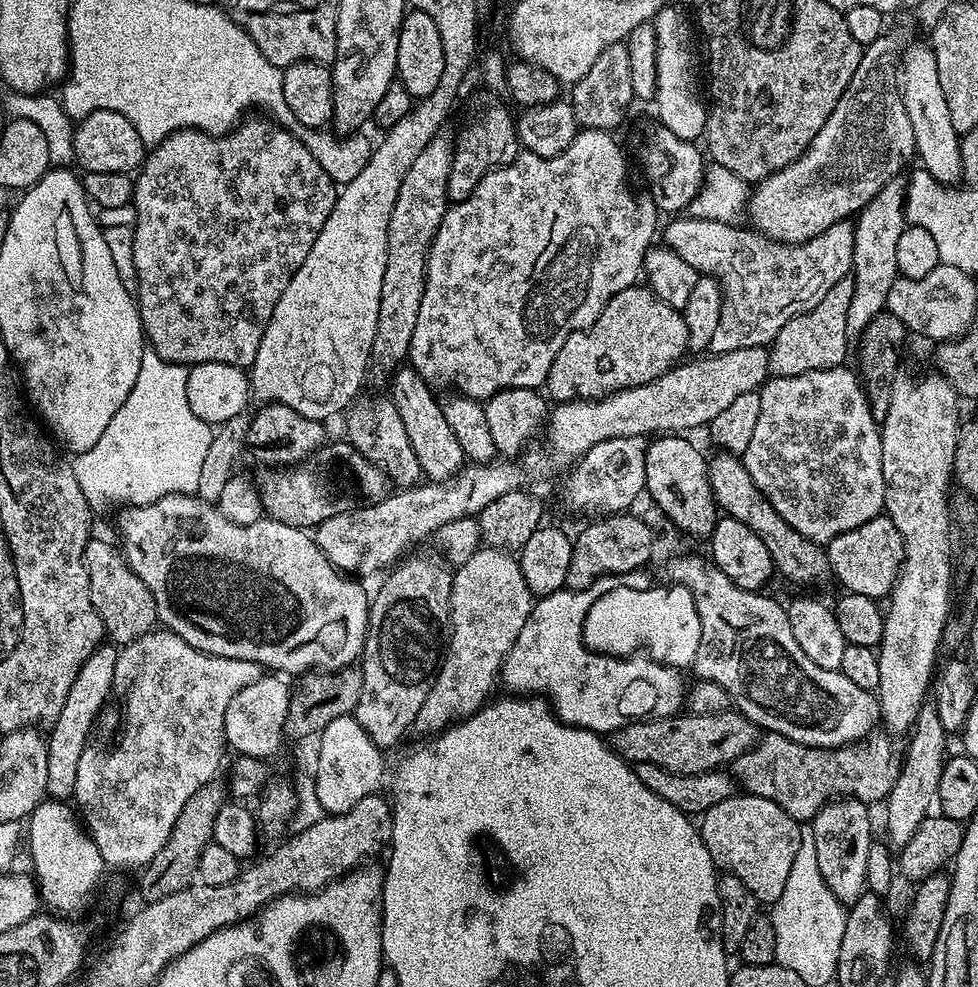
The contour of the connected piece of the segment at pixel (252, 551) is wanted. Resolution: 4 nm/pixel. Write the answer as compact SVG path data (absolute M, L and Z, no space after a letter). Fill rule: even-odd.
M195 494L164 496L160 500L155 500L153 504L128 506L121 512L124 513L120 516L120 532L124 535L125 542L140 555L134 560L134 564L154 598L157 621L182 637L190 646L222 658L238 658L254 662L259 664L261 669L271 670L276 674L289 674L288 672L303 674L313 670L334 672L337 668L355 665L363 657L364 639L368 636L369 593L364 593L363 586L358 581L351 580L351 575L342 574L305 529L286 526L271 518L261 518L253 524L235 524L220 513L215 503L201 500Z

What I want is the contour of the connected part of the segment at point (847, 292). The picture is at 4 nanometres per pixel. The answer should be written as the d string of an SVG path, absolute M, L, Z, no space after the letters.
M851 275L844 276L842 282L838 282L828 291L826 298L818 302L810 311L798 314L778 330L778 334L772 339L768 348L768 370L772 376L797 376L807 372L821 372L823 368L838 368L845 363L848 356L850 341L846 334L846 314L849 313L851 298L854 295L855 282Z

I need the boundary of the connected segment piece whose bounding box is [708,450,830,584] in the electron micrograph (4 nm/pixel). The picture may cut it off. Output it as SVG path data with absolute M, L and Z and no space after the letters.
M723 450L715 454L716 457L708 460L708 477L717 509L721 513L738 518L738 522L746 522L746 526L750 526L750 530L754 530L754 534L762 538L766 550L770 550L770 558L779 575L781 572L786 579L794 580L798 584L820 584L829 578L827 551L815 540L798 534L798 530L788 525L786 518L782 518L782 514L778 514L774 506L770 506L766 494L762 494L754 478L750 478L743 459L739 455Z

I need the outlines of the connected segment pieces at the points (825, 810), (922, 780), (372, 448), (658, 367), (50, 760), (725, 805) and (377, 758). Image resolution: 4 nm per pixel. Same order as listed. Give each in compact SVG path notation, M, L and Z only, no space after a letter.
M852 797L833 799L820 808L819 814L810 822L810 831L815 842L818 870L831 893L845 906L851 906L863 893L867 884L866 861L873 835L869 820L869 805Z
M924 702L920 707L920 713L912 726L908 750L903 751L900 773L886 799L889 812L886 840L893 849L899 850L906 846L914 838L914 834L920 829L923 820L929 819L928 807L933 807L936 791L938 790L938 778L944 769L944 761L949 755L948 736L949 729L942 726L942 722L936 713L935 703Z
M391 399L360 403L353 403L343 417L344 428L348 431L347 443L353 444L371 464L378 466L378 470L382 470L382 474L397 489L413 488L420 484L422 473L414 446L410 446L410 434L406 434L406 426L402 426L402 418L398 418L398 410L392 405Z
M633 286L614 294L590 327L571 332L562 342L562 350L558 350L558 358L550 366L546 392L556 402L599 400L612 392L648 384L688 351L683 315L666 306L648 287Z
M105 642L96 648L94 654L83 663L74 680L66 703L59 716L50 726L47 735L47 792L51 799L67 801L76 792L78 762L88 747L90 728L102 706L105 704L114 684L118 666L117 647Z
M733 794L707 808L699 817L698 827L702 842L721 873L740 879L761 905L771 906L782 898L782 889L798 854L801 821L786 814L786 810L770 802L770 798Z
M355 715L334 718L330 726L320 733L322 750L318 757L318 770L314 777L316 783L316 800L328 814L350 810L362 798L377 791L376 783L384 772L385 753L358 726Z

